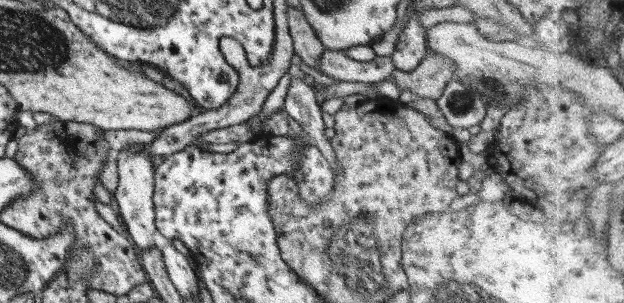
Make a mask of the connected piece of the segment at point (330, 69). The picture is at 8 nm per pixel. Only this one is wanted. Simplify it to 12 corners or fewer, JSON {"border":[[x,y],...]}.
{"border":[[327,49],[319,71],[335,80],[379,83],[395,71],[390,56],[357,61]]}

